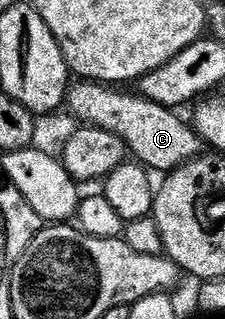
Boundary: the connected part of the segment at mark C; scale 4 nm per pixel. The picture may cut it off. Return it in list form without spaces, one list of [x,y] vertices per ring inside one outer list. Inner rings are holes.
[[[91,81],[73,82],[68,88],[66,111],[74,118],[81,119],[81,124],[106,129],[122,137],[129,152],[153,172],[171,173],[201,154],[200,136],[185,120],[184,124],[176,116],[179,114],[174,113],[173,108],[150,101],[139,93],[131,95],[128,89],[113,89],[111,86]]]

